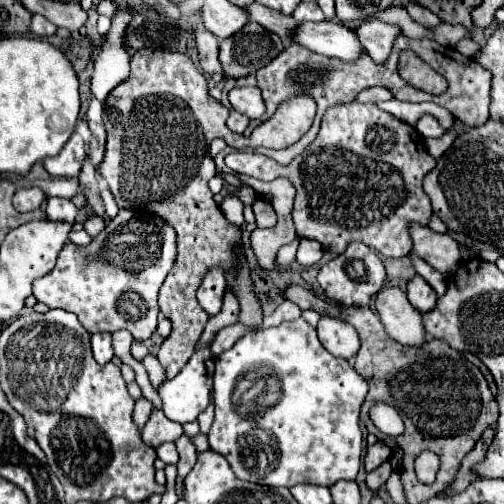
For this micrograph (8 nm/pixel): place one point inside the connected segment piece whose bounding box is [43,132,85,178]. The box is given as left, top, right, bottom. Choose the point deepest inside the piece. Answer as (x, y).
(68, 162)

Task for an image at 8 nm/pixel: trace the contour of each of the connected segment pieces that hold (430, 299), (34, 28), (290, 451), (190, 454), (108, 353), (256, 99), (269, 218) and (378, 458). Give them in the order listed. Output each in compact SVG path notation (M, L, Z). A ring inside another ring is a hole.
M413 276L407 282L407 298L419 312L429 312L437 304L435 290L421 276Z
M35 14L35 16L31 18L31 26L29 26L29 30L31 30L35 36L53 36L57 28L55 28L49 20L45 20L43 16Z
M297 318L297 320L289 320L289 322L283 322L279 326L273 326L273 328L267 328L267 330L259 330L259 332L251 332L247 336L243 336L241 340L237 340L233 344L233 348L229 348L227 352L223 352L219 356L219 360L215 362L215 422L211 426L211 432L207 434L207 440L209 440L209 448L213 452L219 452L221 456L227 458L229 466L233 468L233 472L241 478L241 480L251 480L251 482L259 482L259 484L265 484L265 486L285 486L285 488L291 488L295 484L319 484L319 486L331 486L335 484L337 480L353 480L359 472L359 466L361 466L361 430L359 430L359 408L367 396L367 390L369 390L369 380L365 380L363 376L359 376L355 372L353 366L349 366L347 360L341 360L341 358L335 358L331 356L329 352L325 352L323 344L319 342L317 338L317 330L309 324L305 324L303 318ZM251 430L265 430L273 436L273 440L277 440L277 464L273 470L265 472L265 476L257 476L257 472L253 472L251 468L245 468L245 462L241 458L241 448L239 448L239 438L247 436Z
M181 434L177 440L175 440L175 446L179 450L179 462L177 462L177 468L179 468L179 478L185 478L189 474L189 470L193 468L193 464L197 462L197 450L191 442L191 438L187 438L185 434Z
M99 332L91 336L91 346L93 346L93 356L99 364L107 364L113 358L113 346L111 346L111 334L109 332Z
M245 86L245 88L233 88L229 92L231 106L249 116L249 118L261 118L265 112L265 102L261 98L261 90L257 86Z
M257 198L255 204L253 204L253 212L257 216L257 226L259 228L271 228L277 224L277 216L275 216L275 210L269 202Z
M381 440L375 442L373 446L367 446L367 454L365 454L365 470L371 472L377 466L381 466L385 460L389 460L391 456L391 448L385 446Z

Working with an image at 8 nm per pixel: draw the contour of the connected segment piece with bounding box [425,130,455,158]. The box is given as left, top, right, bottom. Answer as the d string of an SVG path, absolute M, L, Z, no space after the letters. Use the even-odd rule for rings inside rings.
M447 130L447 134L445 136L441 136L441 138L435 138L435 140L425 140L425 146L431 150L431 156L433 158L439 158L451 144L453 144L453 132L451 130Z

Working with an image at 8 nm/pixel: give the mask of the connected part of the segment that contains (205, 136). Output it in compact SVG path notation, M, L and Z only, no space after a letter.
M157 48L137 50L131 58L129 80L109 94L103 116L107 128L107 150L99 172L105 176L119 208L149 208L149 212L165 216L165 220L169 220L177 230L179 258L159 292L161 312L173 320L173 332L157 354L161 366L167 370L167 378L177 376L177 372L181 372L189 362L209 320L195 296L201 276L209 268L223 264L227 284L233 286L239 296L239 322L257 326L263 320L259 300L251 286L249 268L245 260L233 252L233 246L241 238L241 228L223 216L207 186L209 178L215 176L215 162L209 156L211 140L225 138L227 144L238 150L247 147L287 148L311 128L315 110L313 96L299 92L285 100L273 118L259 124L252 136L247 138L235 134L225 126L227 108L209 96L207 78L193 60L181 52Z

